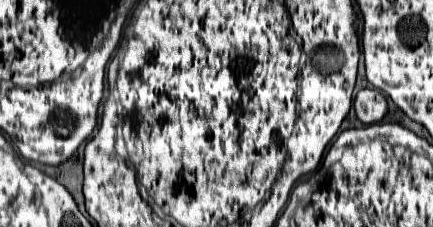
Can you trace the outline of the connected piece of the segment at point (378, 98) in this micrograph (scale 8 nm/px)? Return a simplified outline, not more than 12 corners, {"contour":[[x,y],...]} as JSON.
{"contour":[[379,90],[355,96],[355,114],[363,124],[383,120],[387,100]]}

